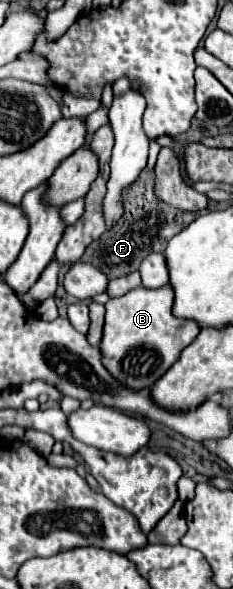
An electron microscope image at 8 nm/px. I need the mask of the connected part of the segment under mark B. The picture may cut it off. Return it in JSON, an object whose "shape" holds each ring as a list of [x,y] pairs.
{"shape":[[[168,284],[162,288],[138,286],[126,292],[126,296],[112,298],[106,304],[106,322],[104,322],[104,336],[102,336],[100,350],[104,354],[102,358],[104,366],[110,370],[110,374],[116,380],[128,384],[134,390],[148,388],[178,360],[180,352],[196,340],[200,332],[198,324],[194,324],[194,320],[176,320],[176,316],[172,314],[172,304],[174,304],[174,290]]]}

